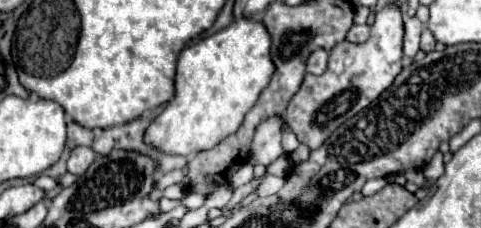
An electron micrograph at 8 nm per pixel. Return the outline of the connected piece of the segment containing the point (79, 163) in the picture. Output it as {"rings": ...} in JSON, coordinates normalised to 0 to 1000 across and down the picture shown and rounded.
{"rings":[[[156,645],[139,706],[139,750],[152,768],[173,768],[185,741],[193,697],[198,697],[198,671],[189,645]]]}

